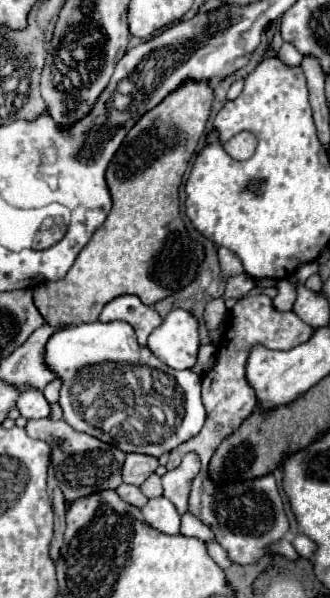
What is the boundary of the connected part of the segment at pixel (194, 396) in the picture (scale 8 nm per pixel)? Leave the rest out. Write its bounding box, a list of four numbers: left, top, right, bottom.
[43,322,205,458]

